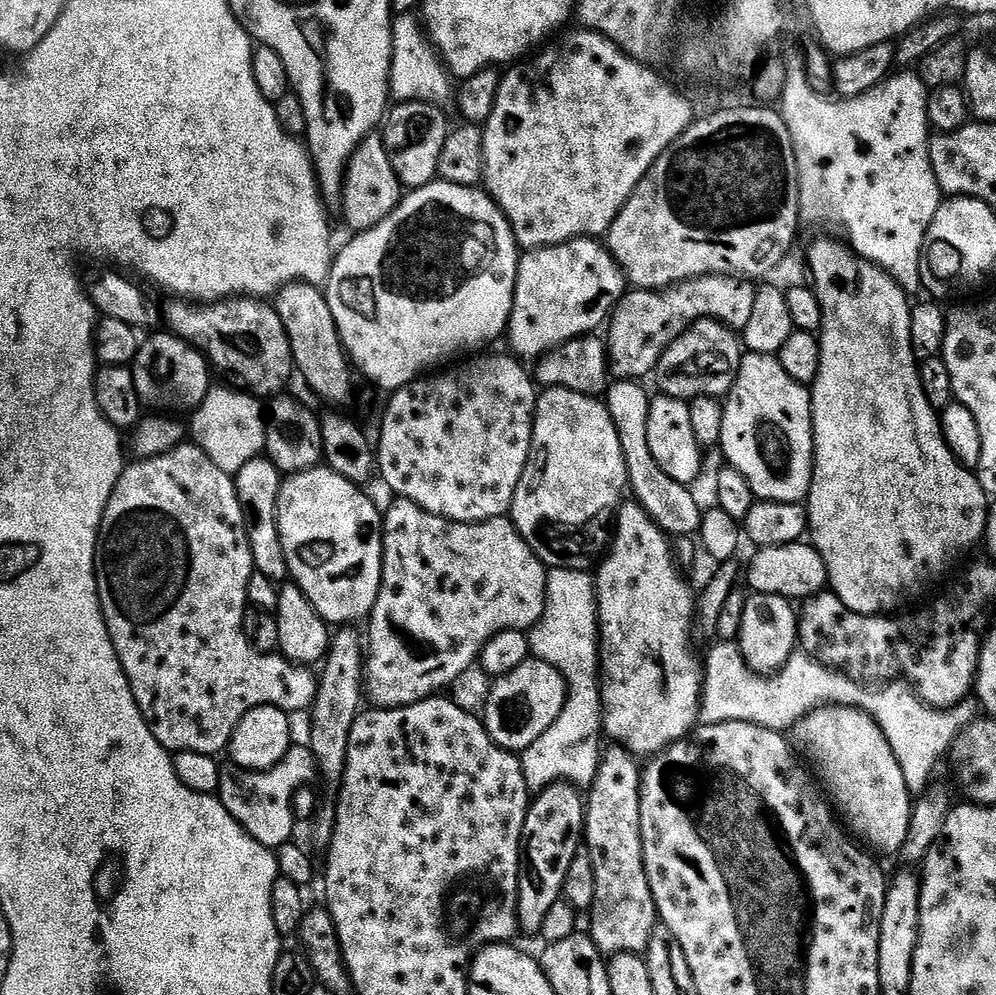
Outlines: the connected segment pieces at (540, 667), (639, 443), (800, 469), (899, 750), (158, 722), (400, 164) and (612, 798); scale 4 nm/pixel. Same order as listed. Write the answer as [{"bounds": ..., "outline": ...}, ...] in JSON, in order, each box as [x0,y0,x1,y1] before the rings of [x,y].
[{"bounds":[482,659,567,754],"outline":[[[526,659],[522,666],[514,666],[510,674],[495,677],[482,707],[484,728],[495,744],[521,754],[554,724],[566,700],[567,686],[562,674],[545,660]]]},{"bounds":[604,379,703,538],"outline":[[[617,379],[604,394],[607,410],[618,430],[619,442],[622,443],[623,457],[626,458],[629,489],[631,493],[634,492],[635,501],[667,535],[674,538],[697,535],[702,527],[703,511],[696,506],[689,487],[670,478],[650,454],[646,440],[646,422],[649,420],[652,400],[641,386],[639,381]]]},{"bounds":[718,354,812,504],"outline":[[[748,354],[740,361],[740,367],[735,369],[736,381],[732,383],[732,388],[728,391],[722,407],[724,417],[722,418],[722,434],[718,448],[724,452],[725,461],[731,467],[740,472],[742,478],[751,486],[752,493],[756,500],[773,500],[774,502],[786,502],[787,504],[800,504],[807,501],[808,488],[812,484],[812,393],[805,385],[800,384],[786,370],[782,370],[779,359],[775,355],[758,356]]]},{"bounds":[872,687,974,794],"outline":[[[911,687],[907,692],[888,692],[888,696],[872,696],[872,704],[876,704],[876,716],[884,720],[881,729],[892,747],[892,753],[896,755],[897,762],[900,763],[906,786],[912,794],[923,793],[929,787],[933,779],[932,767],[939,762],[943,752],[945,755],[951,749],[960,729],[974,719],[968,702],[960,702],[947,710],[941,710],[939,707],[925,704]]]},{"bounds":[96,442,318,756],"outline":[[[181,442],[176,445],[175,448],[171,448],[169,452],[162,452],[157,456],[145,456],[143,458],[136,458],[125,467],[121,472],[118,482],[114,486],[112,493],[109,494],[108,501],[104,507],[104,517],[100,519],[100,531],[98,533],[98,559],[96,561],[96,597],[100,599],[100,613],[104,615],[104,625],[106,630],[110,634],[112,639],[112,645],[118,658],[120,659],[120,665],[122,670],[126,674],[126,678],[130,684],[130,690],[134,694],[134,702],[138,702],[138,710],[142,712],[146,718],[146,722],[150,726],[150,730],[154,734],[154,738],[158,738],[158,742],[167,748],[169,753],[175,754],[177,752],[201,752],[207,756],[216,756],[220,754],[220,751],[229,747],[232,739],[232,729],[235,728],[236,723],[246,715],[250,710],[260,708],[264,704],[273,704],[276,708],[281,708],[284,712],[289,714],[295,714],[309,707],[312,701],[316,699],[316,689],[318,687],[317,677],[312,677],[313,669],[308,666],[301,666],[299,664],[293,664],[291,660],[284,659],[283,655],[273,654],[271,652],[260,652],[250,643],[247,632],[244,631],[244,618],[246,615],[246,609],[248,604],[248,583],[251,582],[252,576],[254,577],[254,565],[252,562],[252,545],[250,543],[249,533],[246,531],[246,524],[244,528],[244,515],[246,516],[246,509],[244,503],[240,501],[240,495],[236,492],[236,481],[229,473],[224,472],[219,465],[215,464],[210,457],[199,448],[194,442]]]},{"bounds":[383,100,450,189],"outline":[[[406,100],[397,103],[383,121],[384,145],[390,153],[396,176],[407,189],[420,188],[437,177],[437,164],[449,136],[450,125],[448,126],[447,118],[436,108],[439,107],[432,102]]]},{"bounds":[582,746,658,954],"outline":[[[612,746],[609,752],[607,749],[601,755],[597,776],[586,792],[582,836],[588,839],[588,856],[592,859],[590,874],[594,878],[594,898],[590,909],[590,915],[592,915],[590,935],[601,954],[619,954],[621,952],[643,954],[647,952],[650,938],[658,928],[656,903],[652,897],[650,882],[646,878],[644,855],[642,854],[642,834],[640,833],[641,779],[642,768],[637,757],[623,746]]]}]

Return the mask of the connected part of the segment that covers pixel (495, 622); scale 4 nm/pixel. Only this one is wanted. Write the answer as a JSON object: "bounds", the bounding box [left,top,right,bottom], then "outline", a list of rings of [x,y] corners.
{"bounds":[382,497,548,684],"outline":[[[397,497],[393,501],[388,510],[387,508],[385,509],[382,516],[382,535],[384,537],[383,566],[385,573],[392,574],[392,572],[397,572],[400,575],[398,592],[408,592],[408,596],[431,597],[432,604],[440,604],[440,600],[448,600],[448,612],[396,612],[396,624],[404,624],[404,628],[408,628],[408,632],[412,632],[412,636],[420,636],[420,640],[428,640],[428,644],[440,644],[440,648],[448,648],[448,681],[452,684],[462,672],[477,663],[485,642],[493,637],[494,634],[506,629],[526,632],[540,620],[544,613],[548,572],[546,567],[544,568],[539,561],[539,555],[521,538],[520,532],[513,526],[511,519],[507,517],[484,520],[482,523],[454,523],[443,516],[432,515],[428,511],[422,510],[421,507],[416,503],[410,502],[409,499]]]}

